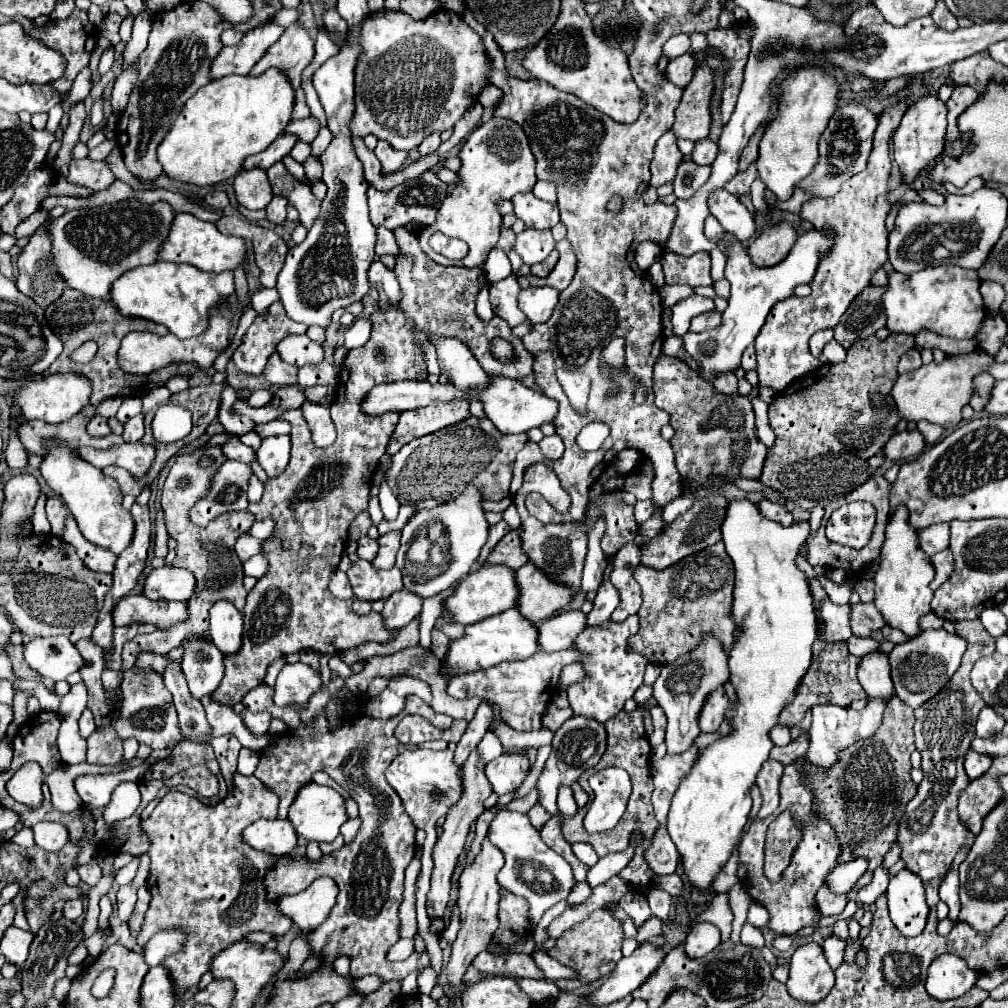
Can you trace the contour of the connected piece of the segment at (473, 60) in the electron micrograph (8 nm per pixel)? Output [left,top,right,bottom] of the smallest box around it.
[350,9,490,151]

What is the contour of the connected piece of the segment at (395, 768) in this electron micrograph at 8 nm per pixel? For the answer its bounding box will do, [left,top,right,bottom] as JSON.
[386,749,462,975]

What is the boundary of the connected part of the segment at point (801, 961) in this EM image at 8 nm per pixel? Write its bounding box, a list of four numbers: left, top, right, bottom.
[788,943,834,1003]

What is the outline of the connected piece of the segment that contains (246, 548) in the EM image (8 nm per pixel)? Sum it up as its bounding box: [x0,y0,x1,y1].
[234,533,264,561]

